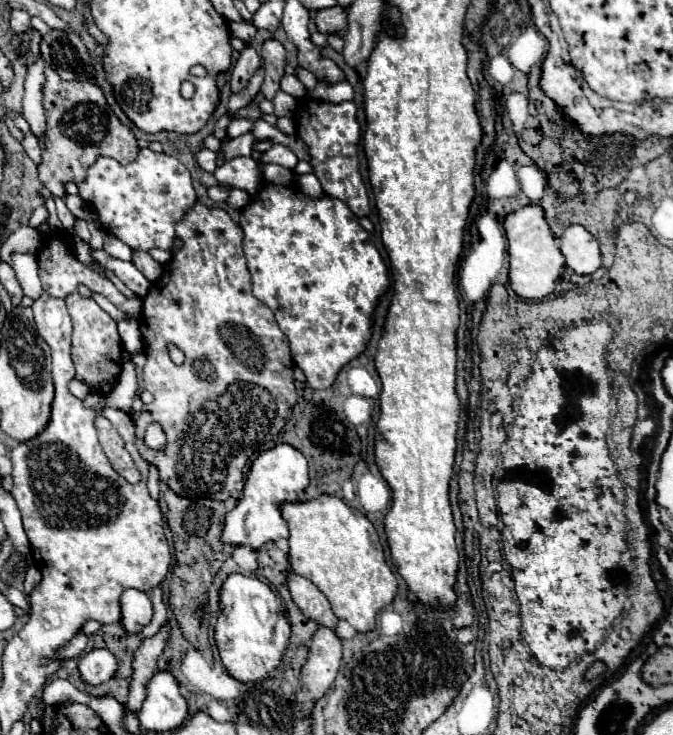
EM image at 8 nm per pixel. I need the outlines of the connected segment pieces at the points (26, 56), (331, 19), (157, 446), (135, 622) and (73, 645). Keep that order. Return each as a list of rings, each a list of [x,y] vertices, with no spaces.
[[[26,29],[24,33],[14,33],[12,37],[12,51],[16,53],[18,61],[22,65],[30,65],[34,63],[34,59],[40,55],[38,45],[40,45],[42,35],[36,29]]]
[[[332,7],[332,9],[324,9],[316,13],[316,27],[322,33],[346,33],[346,9],[342,7]]]
[[[152,423],[146,429],[146,437],[144,437],[146,445],[154,451],[162,451],[162,447],[166,447],[166,435],[162,431],[162,427],[158,427],[158,423]]]
[[[126,589],[120,599],[122,629],[126,635],[140,633],[152,621],[152,603],[144,591]]]
[[[78,631],[76,633],[76,639],[72,639],[70,641],[70,645],[66,647],[66,649],[60,649],[58,651],[58,655],[60,657],[64,657],[64,659],[70,659],[70,657],[78,657],[78,655],[82,655],[82,651],[84,651],[84,647],[86,647],[86,635],[82,633],[82,631]]]

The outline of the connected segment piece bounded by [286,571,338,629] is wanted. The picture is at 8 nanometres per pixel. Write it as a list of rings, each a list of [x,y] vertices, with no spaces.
[[[286,571],[286,583],[288,583],[288,589],[290,589],[292,601],[300,607],[300,611],[308,619],[316,621],[318,625],[326,625],[330,629],[336,627],[336,621],[338,619],[332,613],[328,599],[324,597],[324,593],[320,593],[312,585],[312,581],[308,581],[306,577],[300,577],[294,571]]]

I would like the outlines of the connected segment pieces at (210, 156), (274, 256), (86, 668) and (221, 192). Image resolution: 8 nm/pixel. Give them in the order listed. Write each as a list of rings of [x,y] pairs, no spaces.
[[[208,149],[198,151],[198,153],[196,153],[196,161],[198,161],[198,165],[200,165],[204,171],[208,171],[208,173],[212,173],[212,171],[216,169],[216,153],[212,153],[212,151],[208,151]]]
[[[266,183],[266,187],[260,191],[258,199],[254,203],[250,203],[242,215],[240,215],[240,227],[244,231],[244,253],[246,253],[246,259],[248,259],[248,269],[252,273],[252,287],[254,287],[254,295],[266,303],[274,315],[276,315],[276,323],[280,327],[280,331],[288,337],[290,341],[290,353],[292,353],[292,359],[294,359],[294,365],[300,367],[306,375],[306,383],[312,387],[312,389],[326,389],[334,383],[338,371],[348,363],[352,361],[354,357],[358,357],[368,339],[370,339],[370,315],[378,303],[378,297],[388,289],[390,281],[388,281],[388,271],[386,271],[386,265],[378,253],[378,249],[372,245],[368,233],[364,231],[364,227],[358,223],[358,217],[346,207],[346,203],[342,203],[340,199],[334,199],[330,195],[322,195],[322,197],[308,197],[300,187],[296,185],[290,185],[290,187],[284,187],[284,185],[274,185],[274,183]]]
[[[94,649],[78,659],[78,671],[84,683],[100,685],[116,671],[116,659],[108,649]]]
[[[216,185],[208,189],[208,197],[214,197],[214,201],[228,201],[232,187],[230,185]]]

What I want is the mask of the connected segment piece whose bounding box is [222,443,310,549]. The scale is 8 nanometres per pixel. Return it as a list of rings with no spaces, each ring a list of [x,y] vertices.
[[[282,443],[268,451],[262,451],[250,465],[242,501],[238,501],[238,505],[226,515],[222,541],[230,545],[250,545],[254,549],[260,549],[270,541],[288,537],[288,527],[278,511],[278,505],[302,501],[308,483],[308,459],[296,447]]]

